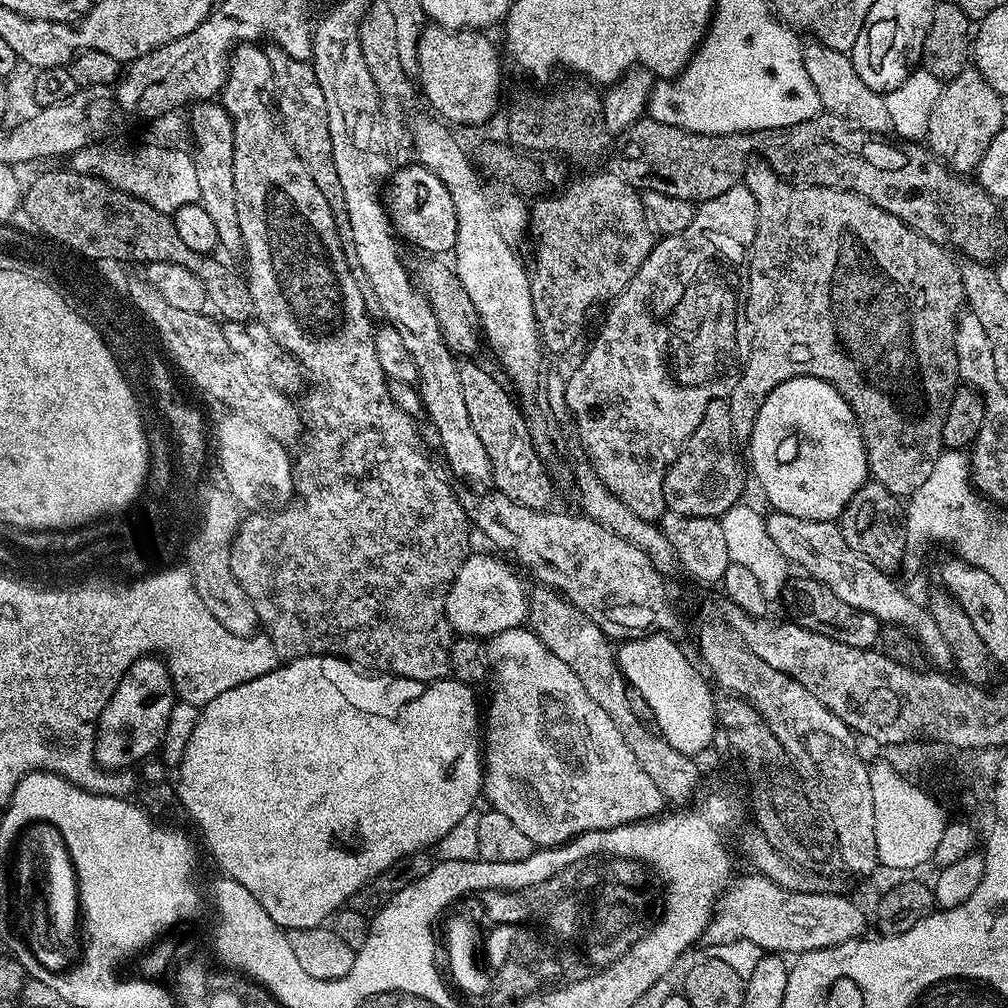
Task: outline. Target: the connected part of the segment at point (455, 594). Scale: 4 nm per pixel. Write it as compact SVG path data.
M473 551L462 562L462 566L458 566L458 574L446 594L446 618L450 622L453 633L460 636L491 638L497 636L499 632L521 627L527 621L529 589L527 587L524 589L519 576L521 573L514 572L504 561L499 560L502 559L499 555L496 556Z

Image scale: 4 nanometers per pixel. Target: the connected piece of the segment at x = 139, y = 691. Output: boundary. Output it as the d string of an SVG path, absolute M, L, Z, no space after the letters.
M152 654L135 660L130 666L130 670L126 670L126 674L122 674L122 682L114 690L110 702L106 702L100 715L100 721L96 724L96 760L100 767L109 770L128 768L131 764L136 766L149 759L155 753L152 751L155 748L157 751L163 745L166 722L170 722L170 710L177 703L175 686L172 684L171 674L168 672L165 661Z

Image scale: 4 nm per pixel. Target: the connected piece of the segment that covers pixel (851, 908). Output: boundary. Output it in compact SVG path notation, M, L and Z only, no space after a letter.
M759 874L737 875L724 889L712 911L712 921L702 937L708 946L733 943L736 940L752 942L770 952L813 952L842 942L863 937L864 912L844 896L827 892L791 892L778 886L770 878Z

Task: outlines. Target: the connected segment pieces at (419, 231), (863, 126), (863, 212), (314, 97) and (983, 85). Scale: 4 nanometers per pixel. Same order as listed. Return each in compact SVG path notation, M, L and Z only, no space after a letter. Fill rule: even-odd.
M412 162L409 168L397 167L386 188L386 207L391 216L395 231L405 241L417 244L424 254L451 253L458 238L458 213L450 198L450 190L430 174L423 164Z
M815 42L805 43L803 50L806 74L810 74L814 90L818 90L820 107L825 113L842 118L853 128L860 128L864 132L888 134L893 131L890 114L886 114L884 96L870 90L870 86L858 78L858 70L854 70L849 53L830 50L830 46Z
M763 158L749 159L747 166L744 167L744 178L742 183L750 190L750 194L754 194L756 205L758 206L758 226L756 227L756 237L752 243L748 253L748 279L746 281L746 295L744 301L744 319L746 321L746 336L750 341L748 344L748 355L744 362L744 373L738 378L738 386L734 386L734 390L726 398L730 406L730 422L734 426L734 434L737 441L747 441L749 434L754 430L754 422L758 418L758 410L762 406L762 402L771 394L777 386L782 382L786 382L795 376L809 375L810 370L818 370L822 379L830 382L845 398L848 405L854 410L856 415L856 423L860 425L860 433L864 439L864 449L868 455L868 471L871 479L875 483L886 486L886 490L890 490L897 498L911 497L914 490L918 490L918 486L922 486L922 482L926 482L930 470L934 470L934 462L938 462L941 451L944 448L942 442L942 426L946 422L946 410L950 406L950 398L954 395L958 387L958 377L956 374L956 351L954 350L954 330L956 329L956 320L960 317L962 309L965 307L964 287L962 286L962 274L960 273L960 264L952 261L947 247L930 242L930 238L926 238L922 234L918 234L910 226L906 226L898 218L894 218L894 214L890 214L886 210L882 210L882 206L874 206L874 202L870 202L864 196L859 196L856 192L847 192L841 188L814 188L802 184L793 184L784 179L779 172L772 171L771 164Z
M281 59L274 72L274 83L278 93L278 115L288 135L292 149L301 156L314 178L318 190L326 194L332 213L336 219L336 228L341 237L351 237L350 214L346 210L346 194L342 194L342 181L338 178L338 169L334 164L334 142L332 141L333 121L328 115L326 94L322 92L316 71L307 60Z
M965 67L964 71L943 85L934 110L930 110L926 144L932 155L944 161L957 174L975 173L979 169L980 159L986 146L990 146L994 137L1006 127L1004 104L1005 101L984 81L982 74L976 71L975 67Z

